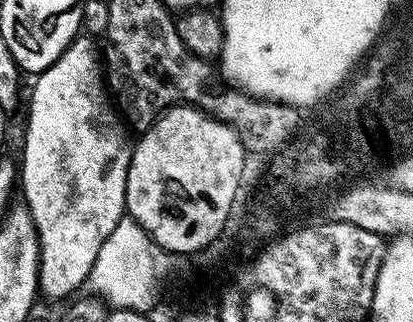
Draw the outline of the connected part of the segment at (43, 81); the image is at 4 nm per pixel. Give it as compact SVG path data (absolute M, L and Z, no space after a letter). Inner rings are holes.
M92 37L73 39L54 65L35 76L32 100L28 103L28 128L24 131L24 160L18 163L18 187L24 190L22 199L32 214L40 242L38 291L52 299L75 296L75 291L87 284L102 241L114 233L114 225L126 215L126 177L134 143L131 138L128 140L129 128L110 98L96 43Z

